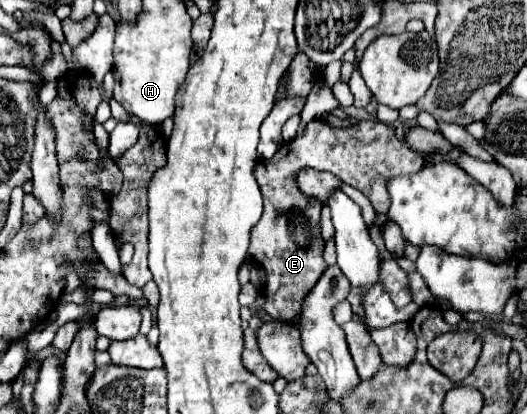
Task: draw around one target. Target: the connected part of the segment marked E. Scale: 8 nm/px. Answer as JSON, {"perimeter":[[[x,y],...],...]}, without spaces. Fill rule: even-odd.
{"perimeter":[[[321,119],[311,121],[305,127],[303,137],[295,139],[289,143],[289,149],[279,149],[271,157],[271,159],[261,159],[255,165],[255,179],[261,187],[263,199],[265,199],[265,209],[263,209],[263,217],[259,219],[259,223],[253,227],[251,231],[251,245],[249,245],[249,257],[263,265],[267,271],[267,283],[263,287],[265,291],[265,311],[271,319],[275,321],[293,321],[299,315],[301,309],[301,301],[307,295],[307,289],[311,289],[311,285],[315,285],[315,281],[321,277],[323,269],[327,269],[327,265],[323,263],[323,239],[321,239],[321,229],[319,229],[319,215],[321,215],[321,207],[323,203],[319,199],[311,199],[305,197],[299,187],[295,185],[293,177],[299,169],[303,167],[313,167],[317,171],[327,171],[336,175],[341,181],[349,183],[351,187],[359,187],[359,191],[371,201],[371,205],[375,207],[377,213],[387,213],[389,209],[389,189],[387,183],[393,177],[399,175],[411,175],[421,171],[425,165],[425,157],[419,155],[417,151],[409,149],[403,141],[399,141],[393,133],[393,129],[381,121],[359,121],[353,129],[333,129],[327,123],[323,123]]]}

